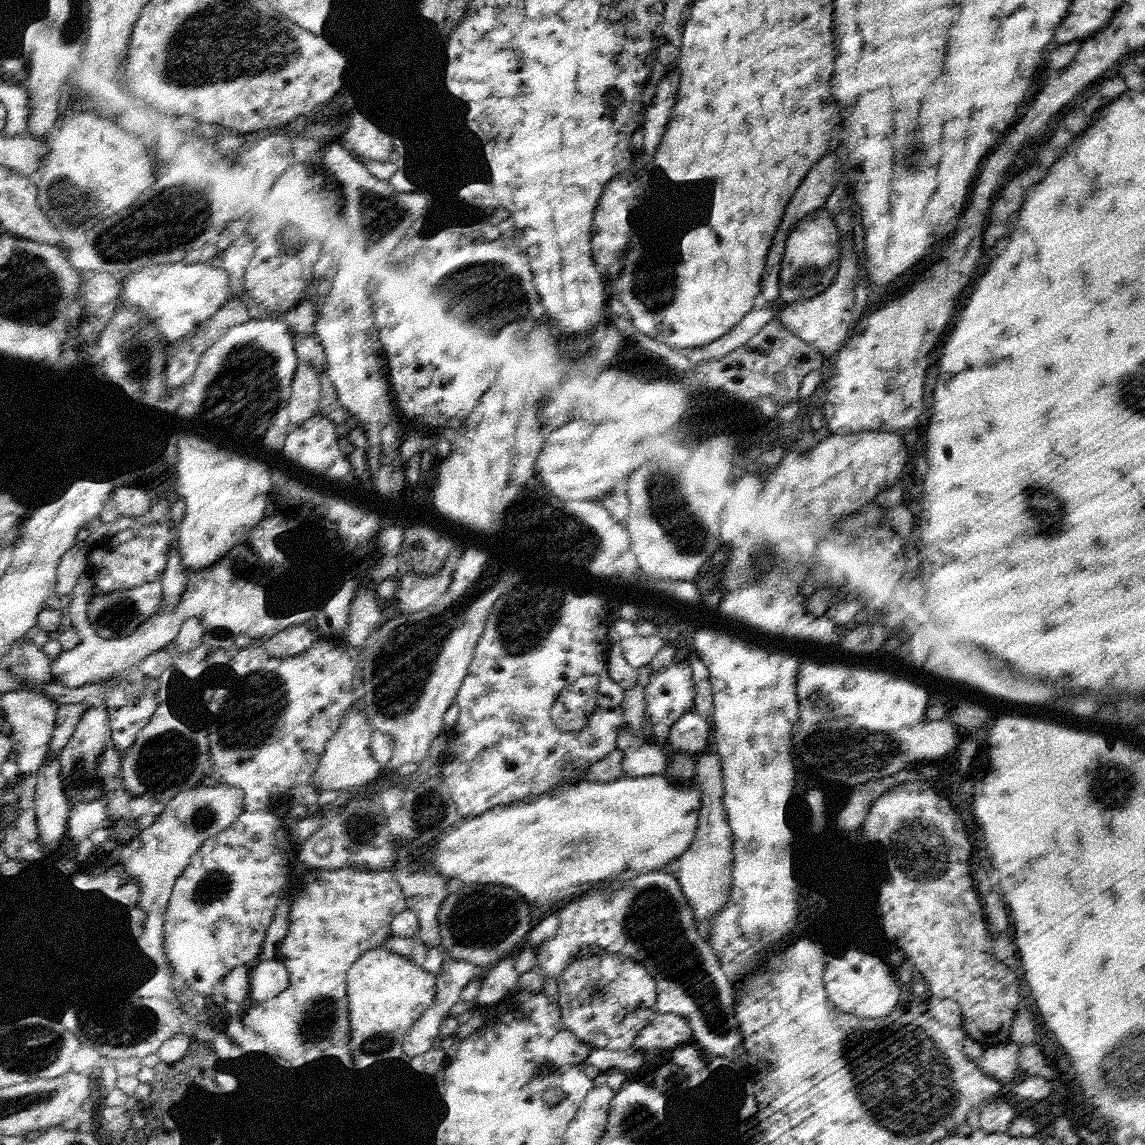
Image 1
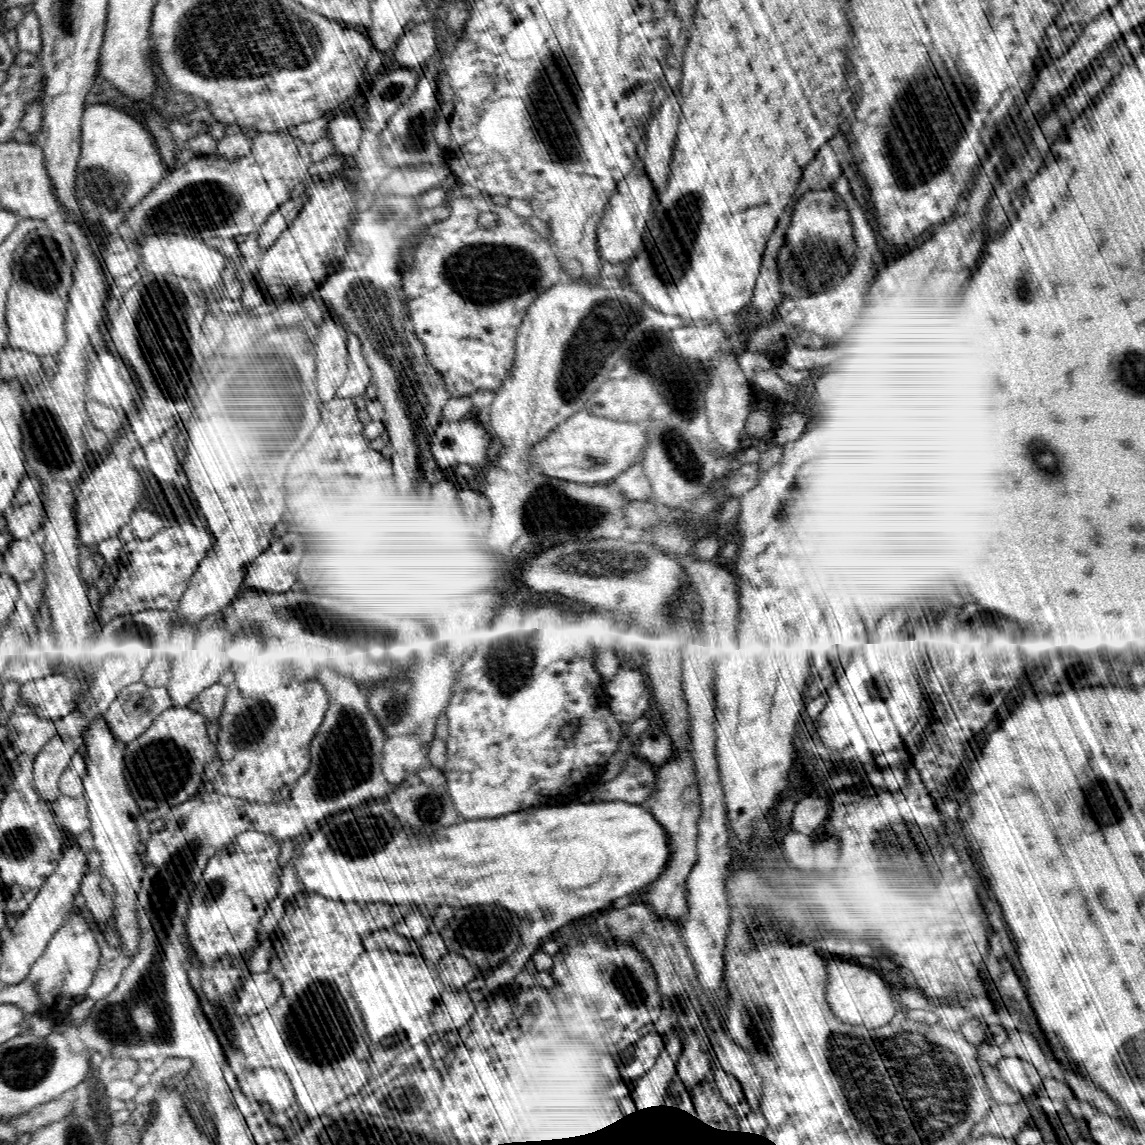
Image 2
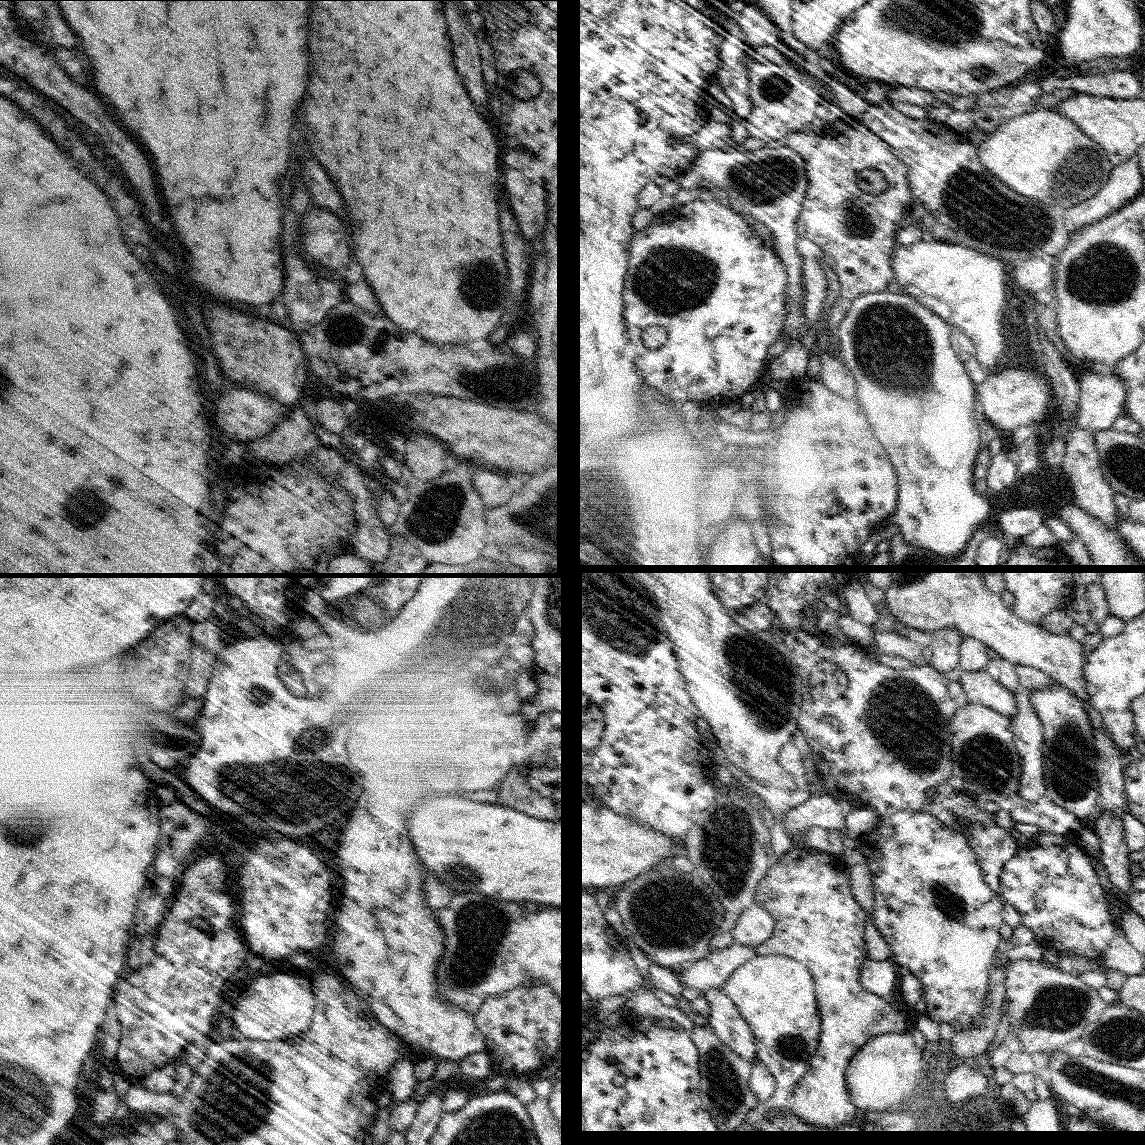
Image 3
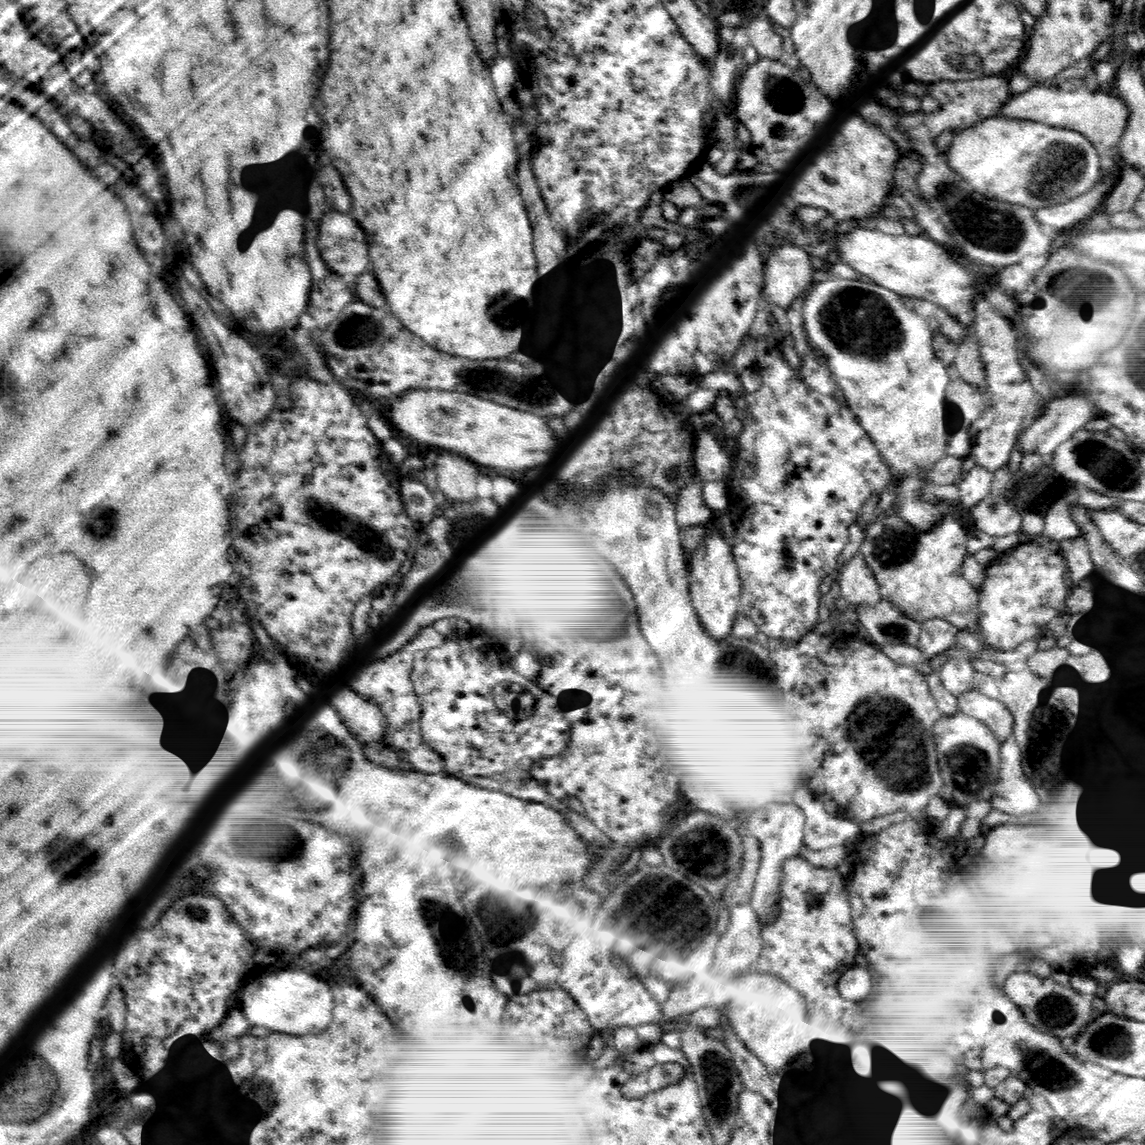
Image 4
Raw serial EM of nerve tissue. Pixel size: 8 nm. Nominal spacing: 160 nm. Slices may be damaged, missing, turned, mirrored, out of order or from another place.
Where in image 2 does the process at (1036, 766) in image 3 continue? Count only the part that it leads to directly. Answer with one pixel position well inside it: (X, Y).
(134, 708)

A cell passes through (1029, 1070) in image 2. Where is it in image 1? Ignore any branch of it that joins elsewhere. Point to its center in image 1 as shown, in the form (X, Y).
(1000, 1062)

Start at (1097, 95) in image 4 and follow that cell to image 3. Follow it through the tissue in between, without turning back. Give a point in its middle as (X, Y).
(1121, 126)

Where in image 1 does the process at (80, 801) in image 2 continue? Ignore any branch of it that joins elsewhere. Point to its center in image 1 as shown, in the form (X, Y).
(82, 818)

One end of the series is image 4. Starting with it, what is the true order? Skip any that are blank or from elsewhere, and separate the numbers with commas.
4, 3, 1, 2

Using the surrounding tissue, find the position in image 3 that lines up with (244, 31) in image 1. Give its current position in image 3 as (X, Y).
(911, 10)

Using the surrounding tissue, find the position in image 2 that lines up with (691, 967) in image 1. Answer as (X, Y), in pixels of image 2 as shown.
(685, 981)

